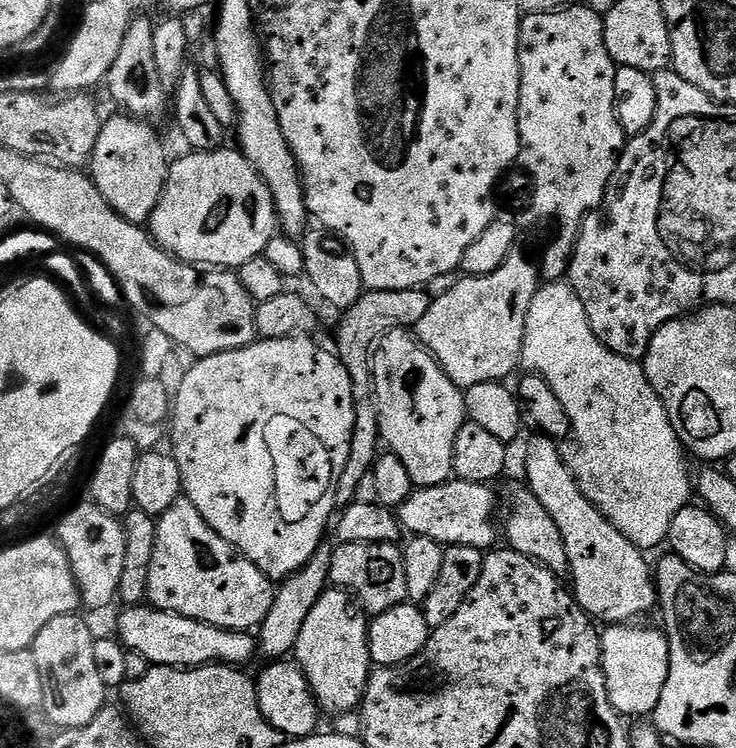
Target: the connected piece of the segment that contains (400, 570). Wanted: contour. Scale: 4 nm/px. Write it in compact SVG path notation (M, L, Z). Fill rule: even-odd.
M340 544L339 547L333 551L332 561L330 562L330 581L335 587L343 588L352 593L360 605L364 607L365 613L375 614L378 612L385 612L394 606L405 603L406 600L406 570L404 569L404 553L396 544Z

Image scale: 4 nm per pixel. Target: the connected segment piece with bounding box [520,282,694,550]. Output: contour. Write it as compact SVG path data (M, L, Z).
M548 282L540 287L534 294L534 302L530 302L530 310L526 314L526 330L524 331L524 341L522 342L522 354L520 362L523 371L528 374L535 374L546 378L550 382L550 390L558 397L558 402L562 402L562 410L566 410L566 418L570 418L572 427L571 439L576 439L576 449L570 452L570 467L576 476L578 486L582 494L590 503L601 512L604 517L618 529L624 537L641 550L656 548L659 544L663 545L668 538L670 522L674 522L674 517L678 515L678 510L688 507L694 496L694 476L690 471L688 473L688 464L684 461L686 457L685 449L679 440L676 439L676 431L666 414L666 406L660 400L660 395L654 390L654 386L648 381L648 375L644 372L643 363L627 360L618 354L614 354L609 348L600 341L590 330L590 322L586 318L586 310L582 307L582 298L572 289L572 285L567 282Z

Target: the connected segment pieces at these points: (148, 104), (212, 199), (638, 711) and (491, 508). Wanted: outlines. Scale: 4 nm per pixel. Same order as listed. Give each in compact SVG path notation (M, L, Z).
M141 14L133 20L126 38L122 41L122 50L114 58L114 66L108 71L106 87L117 104L117 109L141 118L153 118L164 108L166 93L162 78L158 78L158 65L154 63L154 30L156 24L148 21L147 15Z
M225 146L216 149L214 152L197 152L189 151L189 156L184 156L181 160L173 159L168 169L168 181L162 190L162 198L158 202L158 206L154 210L150 221L150 235L157 244L166 252L171 252L177 260L193 266L201 266L200 264L208 264L212 270L239 270L243 264L250 262L250 258L258 258L264 255L266 246L270 242L270 238L274 238L278 234L280 220L276 216L276 203L272 197L272 191L266 186L263 178L256 173L254 166L244 157L244 153L235 147Z
M625 622L608 624L600 632L600 669L604 672L606 694L621 717L651 717L652 711L658 706L658 698L662 698L662 686L666 686L666 674L670 674L670 646L668 637L659 627L647 628L644 622Z
M455 478L438 486L416 488L398 509L401 529L409 537L430 538L445 546L491 549L497 543L496 536L498 540L498 496L492 490L487 484L475 484Z

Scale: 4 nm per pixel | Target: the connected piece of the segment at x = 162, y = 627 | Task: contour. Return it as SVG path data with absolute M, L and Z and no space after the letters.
M128 606L120 616L120 633L118 639L130 652L142 654L149 665L166 668L201 668L204 664L247 665L252 655L257 655L258 640L251 631L235 628L219 628L206 622L198 622L194 618L179 616L173 612L159 612L151 606Z

